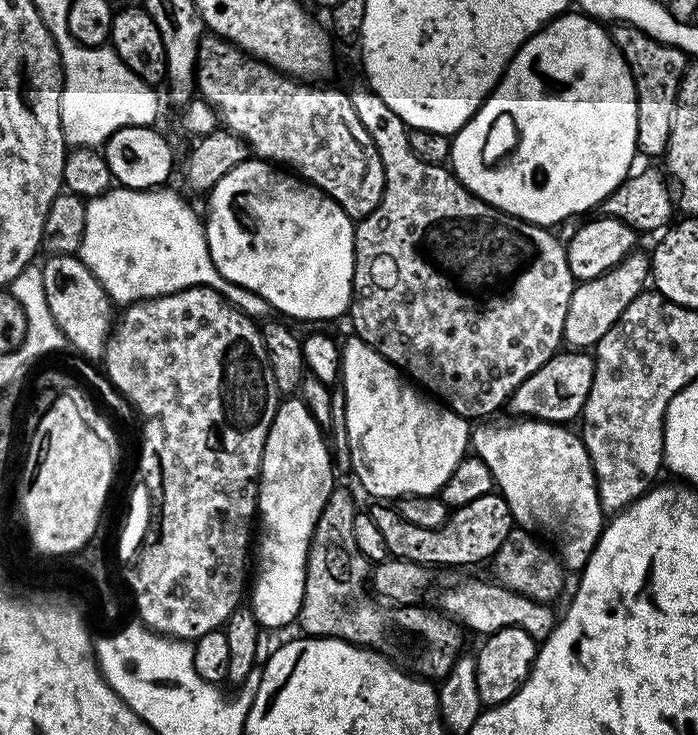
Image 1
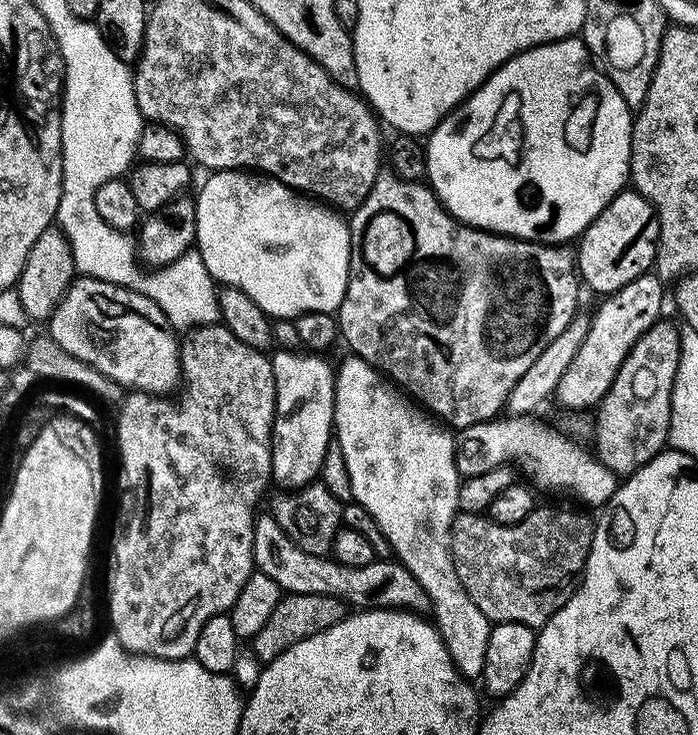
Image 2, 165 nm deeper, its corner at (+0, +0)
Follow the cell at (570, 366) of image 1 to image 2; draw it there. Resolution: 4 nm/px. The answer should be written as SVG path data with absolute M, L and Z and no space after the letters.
M645 274L634 278L626 286L616 292L605 295L604 300L596 308L596 313L591 313L586 342L578 346L578 354L566 366L566 374L562 374L562 382L558 382L554 393L557 400L564 408L573 408L573 413L580 414L589 408L595 409L600 399L610 390L622 362L626 362L626 354L646 330L650 330L661 319L660 311L664 308L664 288L659 276Z

